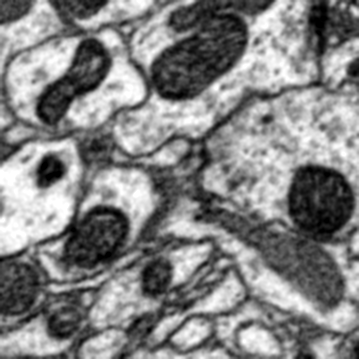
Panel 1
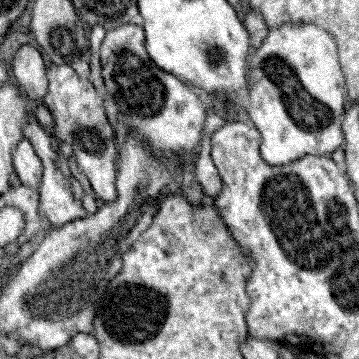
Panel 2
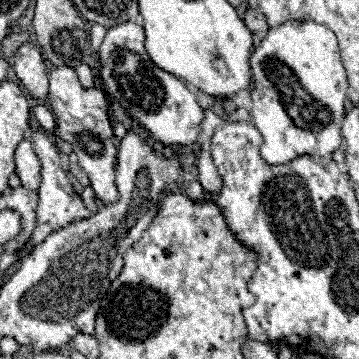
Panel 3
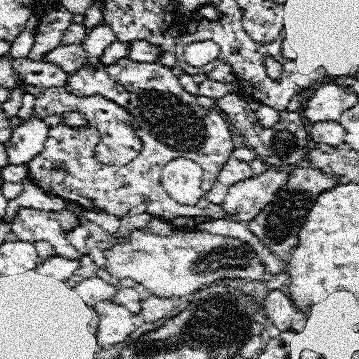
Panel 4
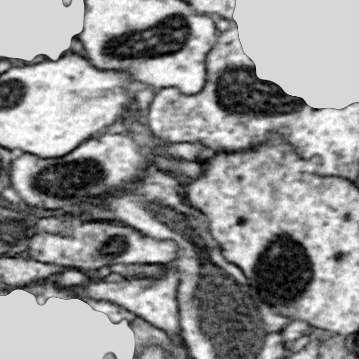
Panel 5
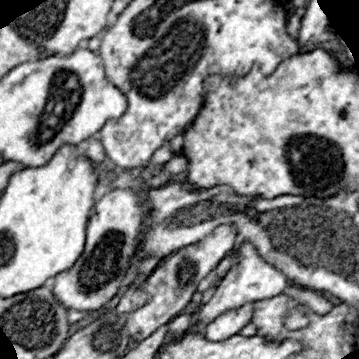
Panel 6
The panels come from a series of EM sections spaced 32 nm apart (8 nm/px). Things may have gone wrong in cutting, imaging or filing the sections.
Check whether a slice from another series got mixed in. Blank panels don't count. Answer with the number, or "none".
4

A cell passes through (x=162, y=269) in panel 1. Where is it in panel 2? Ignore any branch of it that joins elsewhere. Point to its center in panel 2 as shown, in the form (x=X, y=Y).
(x=79, y=114)

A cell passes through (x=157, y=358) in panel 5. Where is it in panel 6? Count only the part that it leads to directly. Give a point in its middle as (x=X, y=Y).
(x=294, y=320)

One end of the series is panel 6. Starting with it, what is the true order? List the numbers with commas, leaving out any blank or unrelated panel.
6, 5, 3, 2, 1

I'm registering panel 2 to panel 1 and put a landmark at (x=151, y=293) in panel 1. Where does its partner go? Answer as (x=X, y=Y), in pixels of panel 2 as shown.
(x=74, y=130)

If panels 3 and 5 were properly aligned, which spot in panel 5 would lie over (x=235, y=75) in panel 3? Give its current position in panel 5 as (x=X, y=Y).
(x=106, y=87)

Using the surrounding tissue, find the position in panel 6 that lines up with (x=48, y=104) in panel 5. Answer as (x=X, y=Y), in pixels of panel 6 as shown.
(x=36, y=226)

